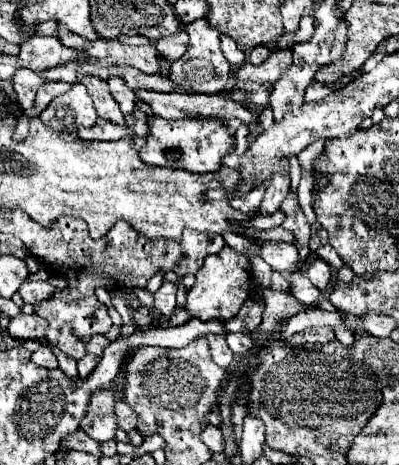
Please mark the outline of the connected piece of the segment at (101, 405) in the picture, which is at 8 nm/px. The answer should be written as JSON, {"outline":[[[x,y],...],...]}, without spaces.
{"outline":[[[97,389],[91,393],[87,415],[81,421],[81,429],[95,441],[115,439],[117,417],[115,417],[115,391]]]}

